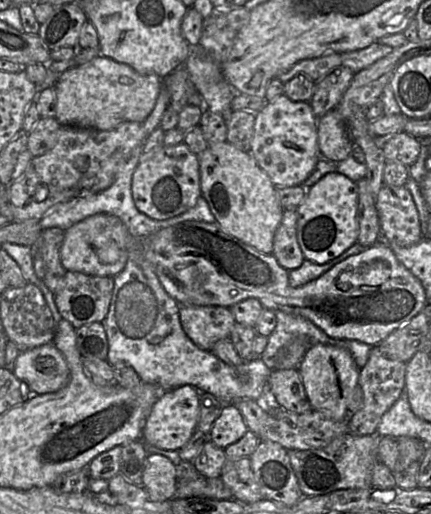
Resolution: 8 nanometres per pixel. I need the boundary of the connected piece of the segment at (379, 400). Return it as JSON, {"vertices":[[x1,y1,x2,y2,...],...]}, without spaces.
{"vertices":[[371,346,367,363,360,369,358,386,363,391,363,405,355,413,349,414,349,433,356,436,373,435,382,415,399,399,405,387,406,363,385,357,378,346]]}

